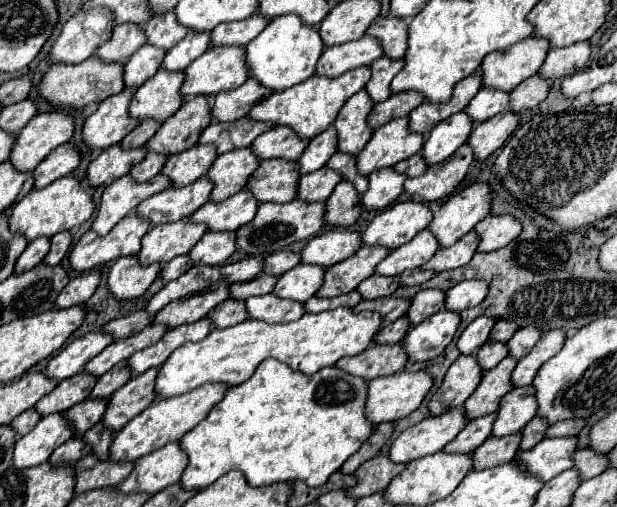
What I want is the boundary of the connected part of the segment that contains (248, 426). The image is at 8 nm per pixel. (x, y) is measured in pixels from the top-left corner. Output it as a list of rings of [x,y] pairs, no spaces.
[[[263,361],[257,367],[257,373],[253,373],[245,385],[227,389],[225,397],[209,411],[209,415],[179,439],[179,447],[189,457],[189,465],[181,475],[181,487],[189,491],[205,489],[233,469],[241,471],[251,487],[297,479],[305,481],[309,487],[323,485],[329,475],[335,473],[375,429],[363,415],[365,397],[367,383],[359,377],[341,373],[337,367],[325,367],[319,373],[301,375],[293,373],[279,361]]]

